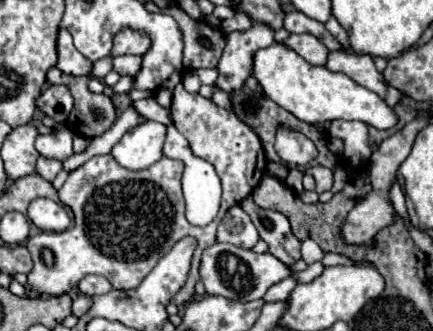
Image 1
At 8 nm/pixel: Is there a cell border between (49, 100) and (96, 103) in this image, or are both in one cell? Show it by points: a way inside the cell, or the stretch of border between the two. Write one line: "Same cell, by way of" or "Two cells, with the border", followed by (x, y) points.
Two cells, with the border (48, 85), (64, 84), (71, 91), (71, 95), (73, 97), (73, 109), (68, 117), (68, 120), (66, 121), (66, 124)

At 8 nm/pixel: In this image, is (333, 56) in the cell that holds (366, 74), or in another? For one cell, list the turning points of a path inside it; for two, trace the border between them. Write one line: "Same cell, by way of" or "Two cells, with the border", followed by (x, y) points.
Same cell, by way of (352, 65)

